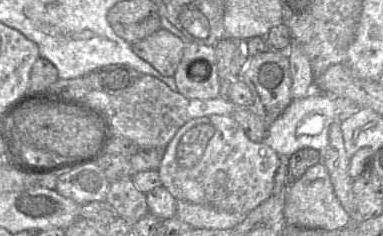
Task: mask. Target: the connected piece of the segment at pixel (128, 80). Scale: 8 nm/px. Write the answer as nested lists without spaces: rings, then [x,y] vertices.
[[[114,64],[97,68],[83,76],[91,90],[118,96],[132,87],[142,73],[129,65]]]

